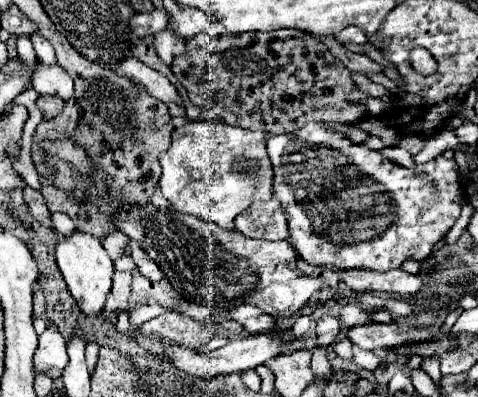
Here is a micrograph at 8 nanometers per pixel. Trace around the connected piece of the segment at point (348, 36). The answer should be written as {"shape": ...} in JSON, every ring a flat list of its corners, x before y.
{"shape":[[348,26,348,28,344,28,342,32,338,32,338,34,336,34,336,40,338,40,338,42,354,42,354,44,364,44,364,42,368,42,368,40,366,40,366,34,364,34,360,28,356,28,356,26]]}

